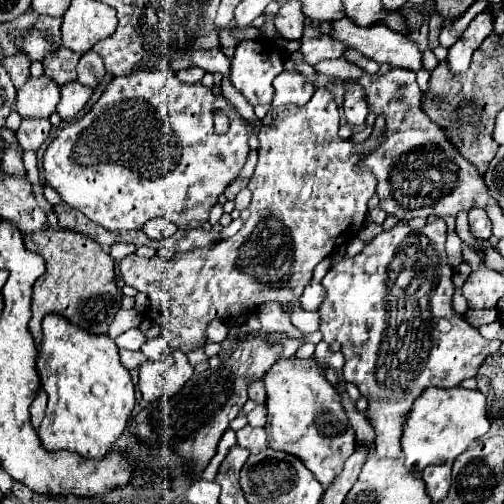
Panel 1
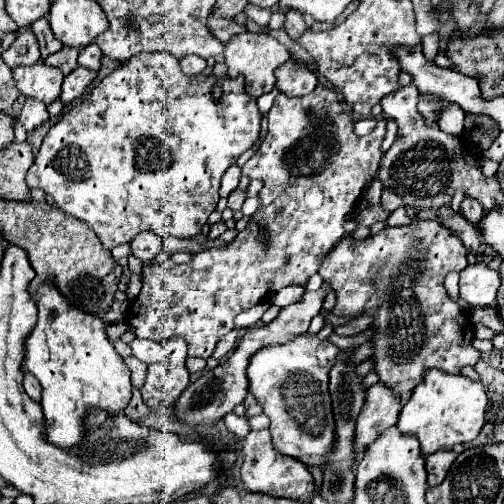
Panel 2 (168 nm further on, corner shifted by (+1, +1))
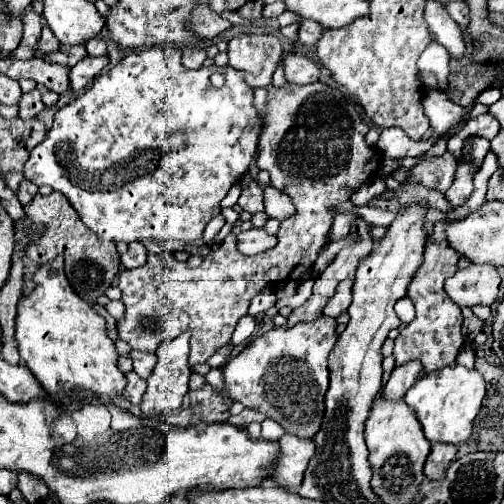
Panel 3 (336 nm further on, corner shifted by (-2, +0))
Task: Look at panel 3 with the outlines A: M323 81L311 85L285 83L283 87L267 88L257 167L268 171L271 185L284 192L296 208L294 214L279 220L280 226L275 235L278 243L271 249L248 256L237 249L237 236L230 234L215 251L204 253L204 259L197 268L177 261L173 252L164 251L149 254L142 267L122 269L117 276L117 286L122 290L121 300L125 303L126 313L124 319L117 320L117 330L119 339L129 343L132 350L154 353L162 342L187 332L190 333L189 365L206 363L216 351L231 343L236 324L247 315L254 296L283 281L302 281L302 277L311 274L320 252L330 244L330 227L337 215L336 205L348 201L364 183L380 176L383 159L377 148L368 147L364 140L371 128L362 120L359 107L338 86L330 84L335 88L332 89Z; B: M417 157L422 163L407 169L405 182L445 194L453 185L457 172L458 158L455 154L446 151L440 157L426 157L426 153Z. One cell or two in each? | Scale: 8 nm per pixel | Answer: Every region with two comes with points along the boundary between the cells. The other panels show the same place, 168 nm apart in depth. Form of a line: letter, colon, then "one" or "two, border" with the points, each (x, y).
A: one
B: one

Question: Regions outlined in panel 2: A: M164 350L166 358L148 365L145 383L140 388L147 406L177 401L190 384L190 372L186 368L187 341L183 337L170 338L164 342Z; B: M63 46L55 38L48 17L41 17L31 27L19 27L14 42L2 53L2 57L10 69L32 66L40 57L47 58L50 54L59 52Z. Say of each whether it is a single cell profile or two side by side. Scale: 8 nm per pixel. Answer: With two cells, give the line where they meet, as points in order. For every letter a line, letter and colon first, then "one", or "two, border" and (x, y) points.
A: one
B: two, border (29, 27), (36, 38), (40, 56)

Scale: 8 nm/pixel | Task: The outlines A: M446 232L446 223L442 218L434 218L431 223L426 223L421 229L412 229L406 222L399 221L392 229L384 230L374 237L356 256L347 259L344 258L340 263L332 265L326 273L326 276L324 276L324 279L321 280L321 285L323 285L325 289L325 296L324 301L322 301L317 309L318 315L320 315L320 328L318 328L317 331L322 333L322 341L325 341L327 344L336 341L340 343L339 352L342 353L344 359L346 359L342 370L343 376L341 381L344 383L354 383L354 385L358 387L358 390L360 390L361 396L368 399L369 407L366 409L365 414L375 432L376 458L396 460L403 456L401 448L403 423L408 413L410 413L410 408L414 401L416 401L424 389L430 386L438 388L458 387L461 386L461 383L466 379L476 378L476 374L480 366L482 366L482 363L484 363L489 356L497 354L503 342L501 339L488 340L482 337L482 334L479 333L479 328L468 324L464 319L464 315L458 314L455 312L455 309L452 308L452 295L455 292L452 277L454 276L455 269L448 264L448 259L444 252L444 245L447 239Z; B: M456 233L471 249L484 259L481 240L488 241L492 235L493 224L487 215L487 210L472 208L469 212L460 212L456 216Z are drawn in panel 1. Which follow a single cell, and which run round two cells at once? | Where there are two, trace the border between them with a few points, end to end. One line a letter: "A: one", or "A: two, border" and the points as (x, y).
A: one
B: two, border (467, 212), (469, 230), (477, 238), (481, 239)

